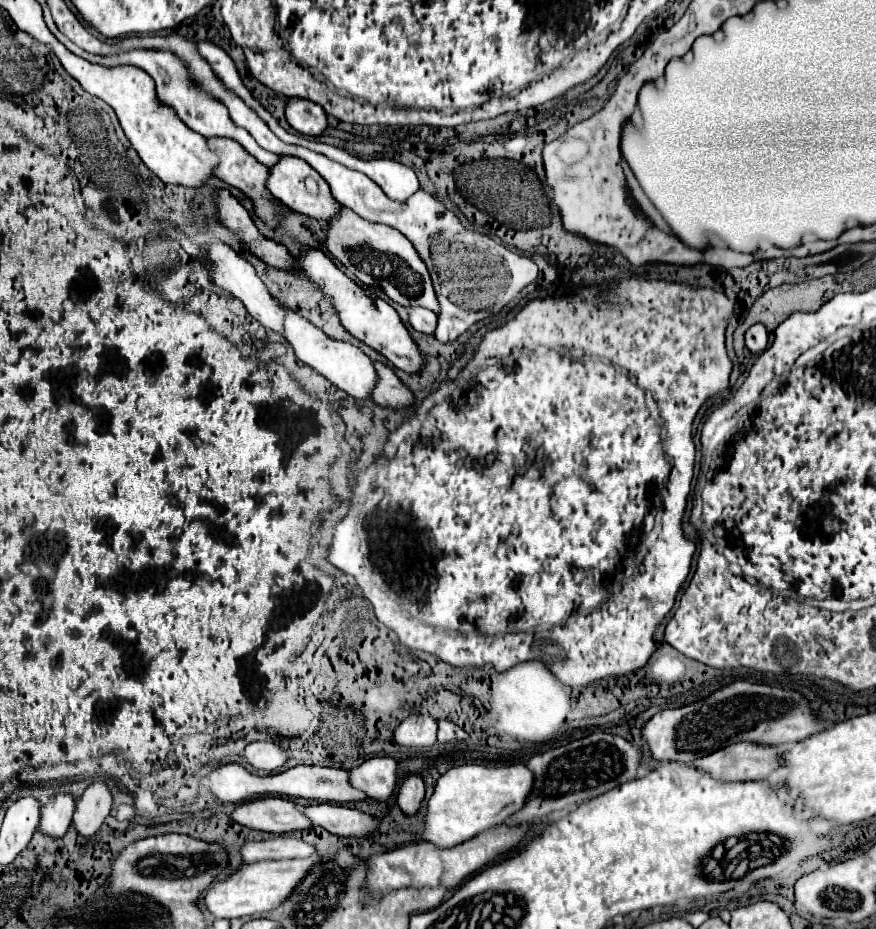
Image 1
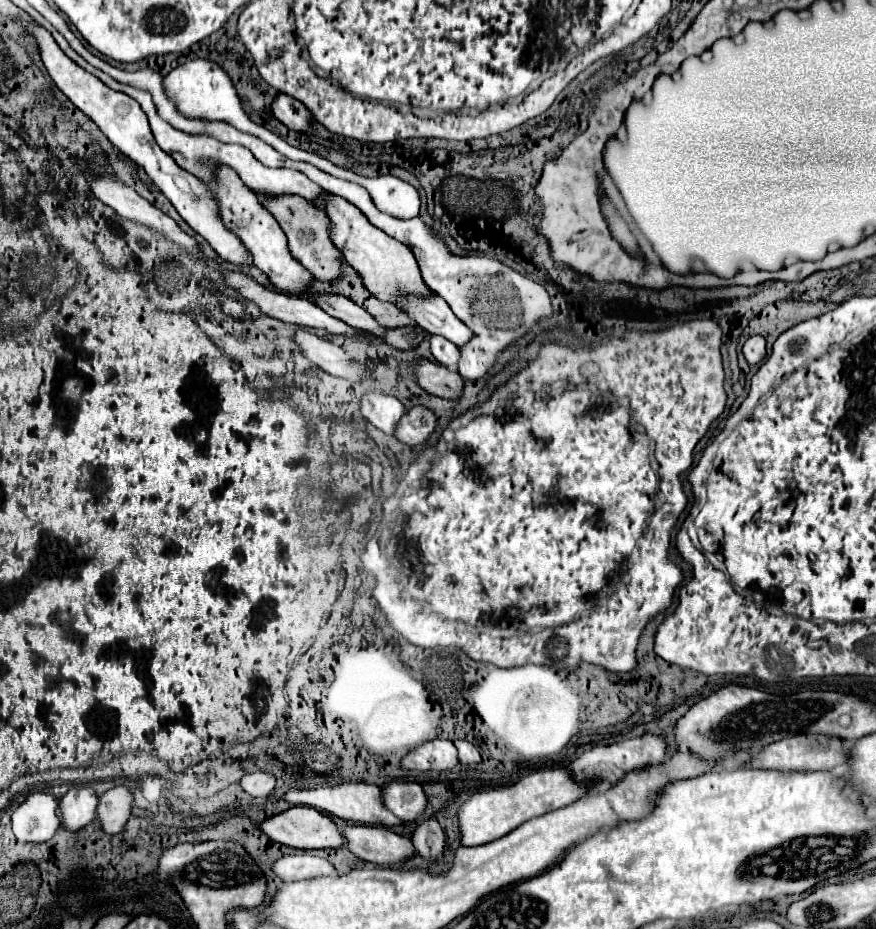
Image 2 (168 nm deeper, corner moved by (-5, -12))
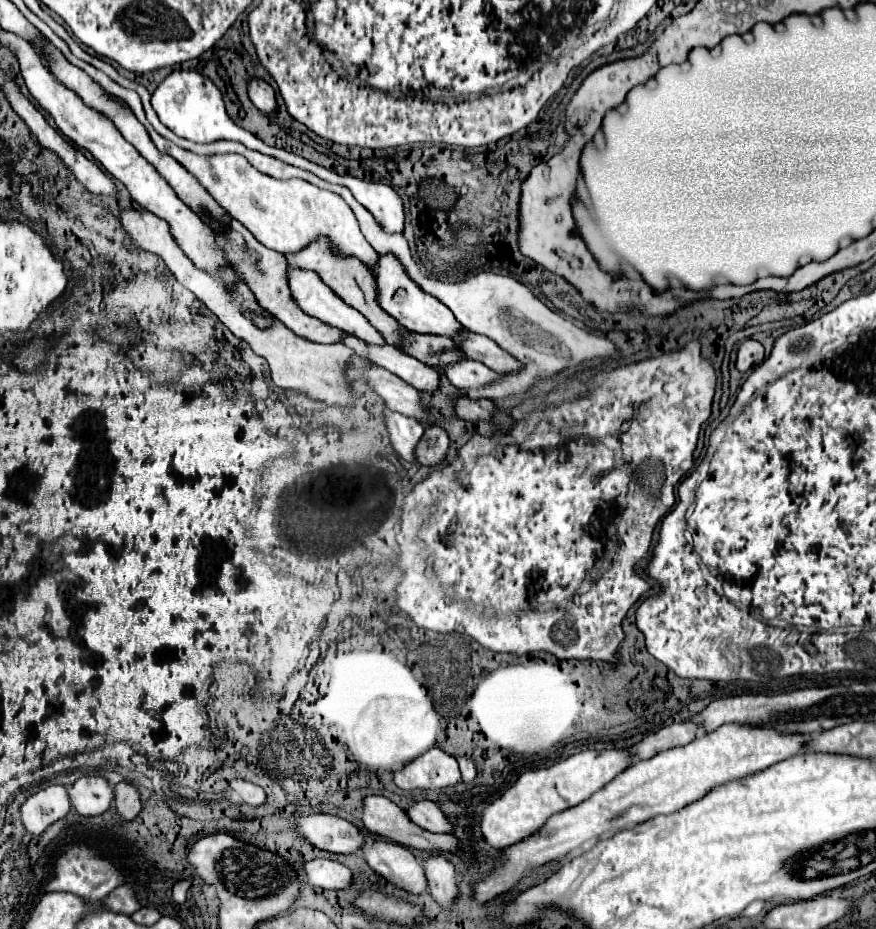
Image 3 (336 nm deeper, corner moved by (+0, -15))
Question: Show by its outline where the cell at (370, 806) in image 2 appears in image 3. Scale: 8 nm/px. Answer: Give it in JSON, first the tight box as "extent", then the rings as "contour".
{"extent":[362,797,460,853],"contour":[[[366,797],[364,799],[364,815],[362,815],[362,821],[366,825],[366,829],[370,829],[372,833],[392,841],[392,843],[398,843],[398,845],[404,845],[404,847],[410,847],[410,849],[418,849],[418,851],[424,851],[424,853],[460,853],[460,843],[454,835],[436,835],[436,833],[428,833],[424,831],[422,827],[418,827],[416,823],[412,823],[408,819],[408,815],[396,805],[392,803],[390,799],[386,797]]]}

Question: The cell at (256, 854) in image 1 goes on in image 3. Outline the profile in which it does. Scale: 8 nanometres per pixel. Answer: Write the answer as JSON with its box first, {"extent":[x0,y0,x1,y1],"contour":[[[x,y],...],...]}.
{"extent":[304,859,352,889],"contour":[[[314,859],[306,863],[304,873],[314,887],[346,889],[352,883],[352,871],[334,859]]]}

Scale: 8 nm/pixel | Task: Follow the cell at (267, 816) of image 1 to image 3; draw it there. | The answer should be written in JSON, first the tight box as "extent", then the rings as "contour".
{"extent":[294,813,364,853],"contour":[[[318,813],[298,817],[294,829],[314,847],[330,853],[360,853],[364,845],[364,835],[360,829],[354,823],[334,815]]]}

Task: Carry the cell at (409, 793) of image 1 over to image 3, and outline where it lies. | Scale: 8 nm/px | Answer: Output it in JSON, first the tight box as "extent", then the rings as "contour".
{"extent":[424,855,460,909],"contour":[[[430,855],[430,859],[424,863],[424,871],[426,871],[428,891],[430,891],[432,899],[436,903],[440,903],[440,907],[444,907],[444,909],[452,907],[460,895],[454,865],[448,863],[440,855]]]}

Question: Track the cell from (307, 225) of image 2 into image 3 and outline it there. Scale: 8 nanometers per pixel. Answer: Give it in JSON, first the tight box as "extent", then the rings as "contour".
{"extent":[288,239,406,347],"contour":[[[318,239],[312,243],[312,247],[298,251],[296,255],[288,255],[288,265],[292,269],[310,269],[318,273],[318,277],[350,307],[356,307],[386,339],[386,343],[394,347],[402,347],[402,335],[406,333],[406,327],[400,325],[392,315],[388,315],[380,305],[378,305],[378,291],[376,291],[376,281],[372,279],[372,273],[368,267],[364,267],[358,259],[340,259],[340,255],[332,255],[332,249],[328,247],[326,239]]]}

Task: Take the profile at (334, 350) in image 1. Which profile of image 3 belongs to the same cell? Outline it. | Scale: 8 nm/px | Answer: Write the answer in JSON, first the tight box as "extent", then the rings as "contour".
{"extent":[384,409,424,463],"contour":[[[388,409],[384,413],[386,413],[386,417],[384,417],[386,427],[388,427],[388,433],[390,433],[396,453],[404,461],[416,463],[416,443],[422,439],[424,427],[412,417],[404,417],[404,415],[388,411]]]}

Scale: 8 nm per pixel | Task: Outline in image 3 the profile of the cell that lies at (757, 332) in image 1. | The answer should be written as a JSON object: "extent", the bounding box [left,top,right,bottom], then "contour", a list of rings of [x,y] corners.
{"extent":[736,339,764,373],"contour":[[[746,339],[740,347],[738,347],[738,357],[736,357],[736,369],[740,373],[746,373],[750,369],[754,369],[756,365],[760,365],[764,361],[764,347],[754,341],[754,339]]]}

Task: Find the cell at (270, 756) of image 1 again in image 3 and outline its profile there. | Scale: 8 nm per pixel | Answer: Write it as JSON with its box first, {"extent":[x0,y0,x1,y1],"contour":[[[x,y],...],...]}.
{"extent":[232,779,266,805],"contour":[[[234,779],[232,783],[232,789],[236,789],[240,793],[240,797],[248,803],[248,805],[262,805],[266,801],[266,793],[260,785],[256,783],[250,783],[250,781],[244,781],[244,779]]]}

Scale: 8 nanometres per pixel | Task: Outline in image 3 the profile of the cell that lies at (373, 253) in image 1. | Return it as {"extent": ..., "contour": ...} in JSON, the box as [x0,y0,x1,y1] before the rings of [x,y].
{"extent":[460,333,522,375],"contour":[[[474,333],[472,339],[468,339],[468,343],[460,343],[460,347],[464,347],[464,351],[468,351],[470,359],[484,363],[486,367],[490,367],[492,371],[496,371],[500,375],[512,375],[522,369],[522,363],[516,357],[512,357],[510,353],[500,349],[492,339],[484,337],[484,335]]]}

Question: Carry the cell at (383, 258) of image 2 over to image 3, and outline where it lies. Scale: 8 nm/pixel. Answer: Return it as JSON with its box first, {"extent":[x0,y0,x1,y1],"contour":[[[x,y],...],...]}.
{"extent":[374,255,466,337],"contour":[[[392,255],[380,257],[374,279],[378,283],[380,307],[384,307],[384,311],[388,311],[392,317],[400,319],[400,323],[404,323],[404,327],[408,327],[408,331],[444,335],[444,337],[456,337],[466,331],[462,327],[462,323],[458,323],[458,319],[452,315],[452,311],[444,303],[440,303],[436,297],[430,297],[424,291],[420,291],[420,287],[416,287],[416,283],[412,283],[412,279],[408,279],[408,275],[404,275],[404,269],[400,267],[400,263],[396,263],[396,259],[392,259]]]}

